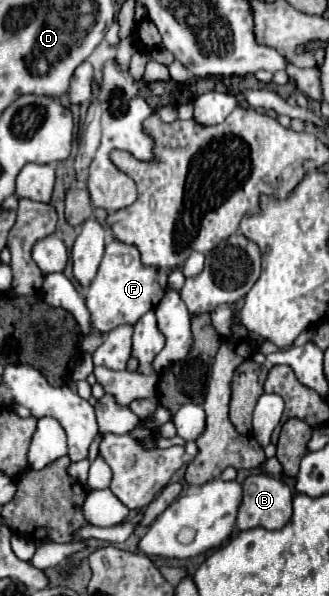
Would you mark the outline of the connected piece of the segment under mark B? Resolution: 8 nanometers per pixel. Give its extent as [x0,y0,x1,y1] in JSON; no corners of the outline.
[236,472,292,530]

